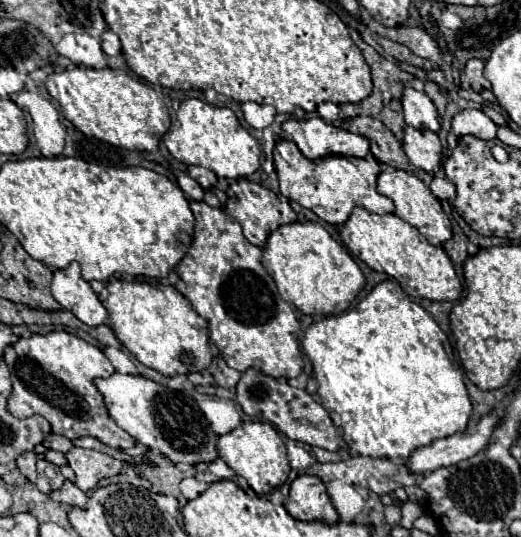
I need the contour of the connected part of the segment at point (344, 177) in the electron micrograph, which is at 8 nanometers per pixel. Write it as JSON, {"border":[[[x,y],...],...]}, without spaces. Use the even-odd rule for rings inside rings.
{"border":[[[280,141],[274,149],[274,165],[280,181],[280,193],[290,201],[312,209],[322,221],[332,225],[342,225],[354,207],[364,207],[372,213],[384,215],[393,213],[394,203],[376,191],[376,177],[380,173],[380,163],[372,157],[350,159],[350,157],[324,157],[310,161],[306,159],[296,143]]]}

